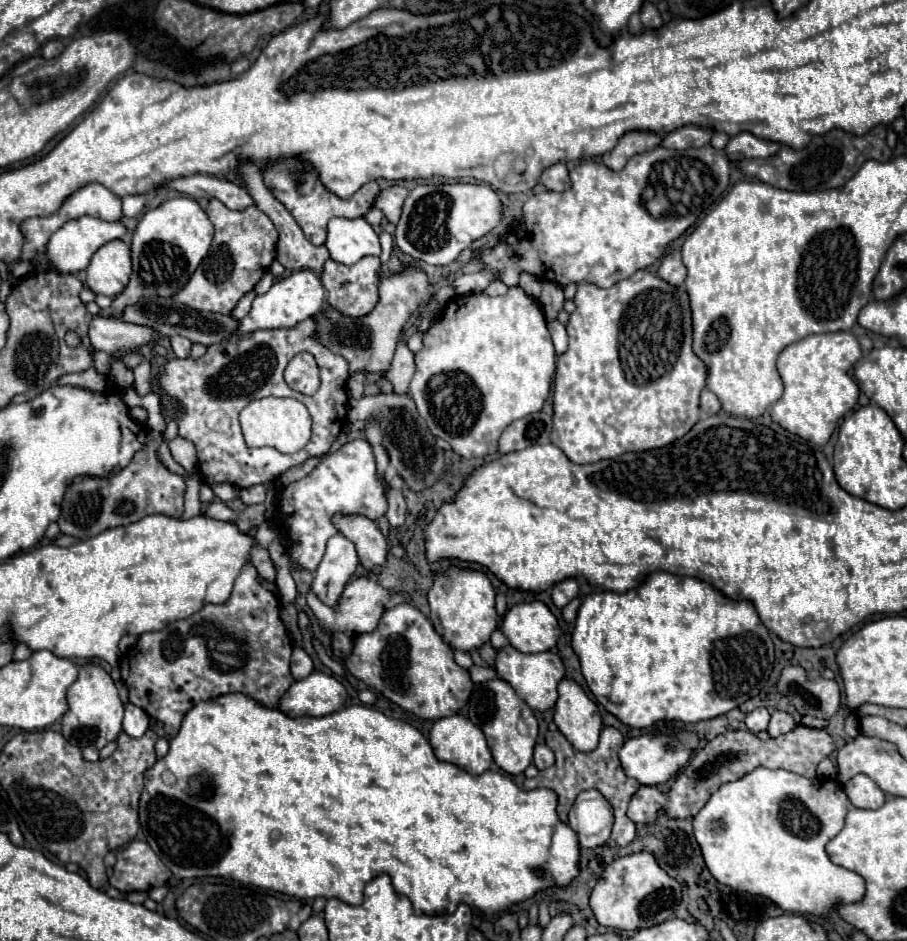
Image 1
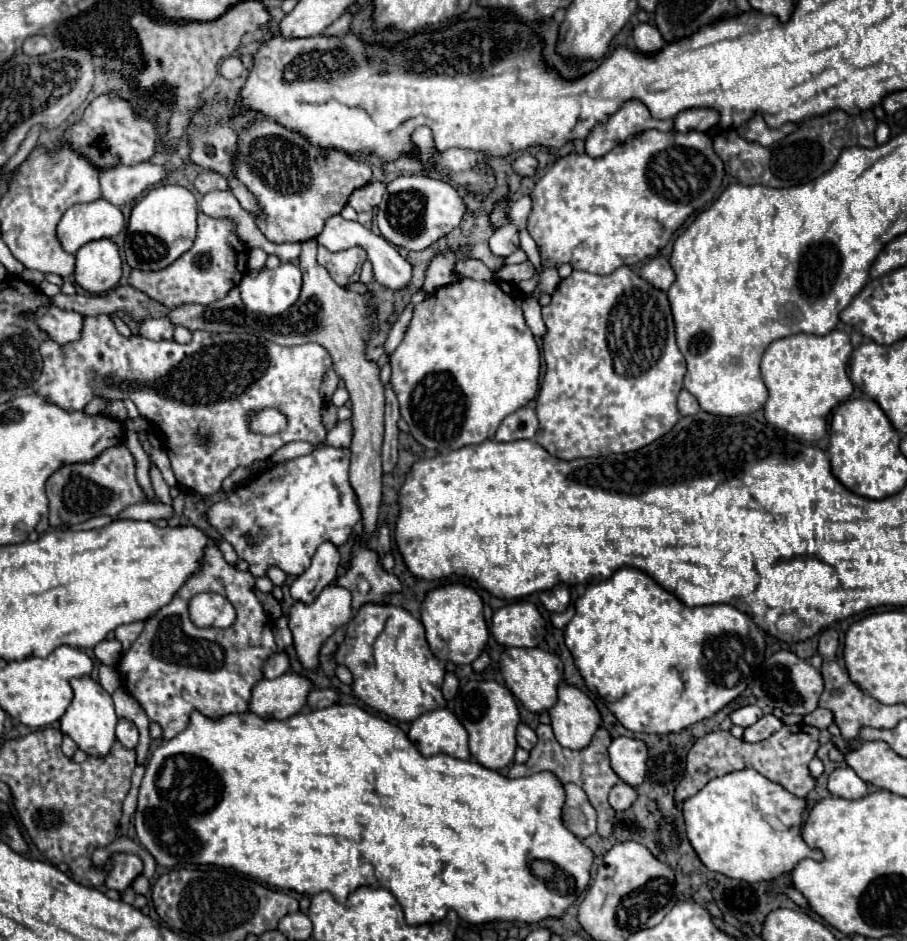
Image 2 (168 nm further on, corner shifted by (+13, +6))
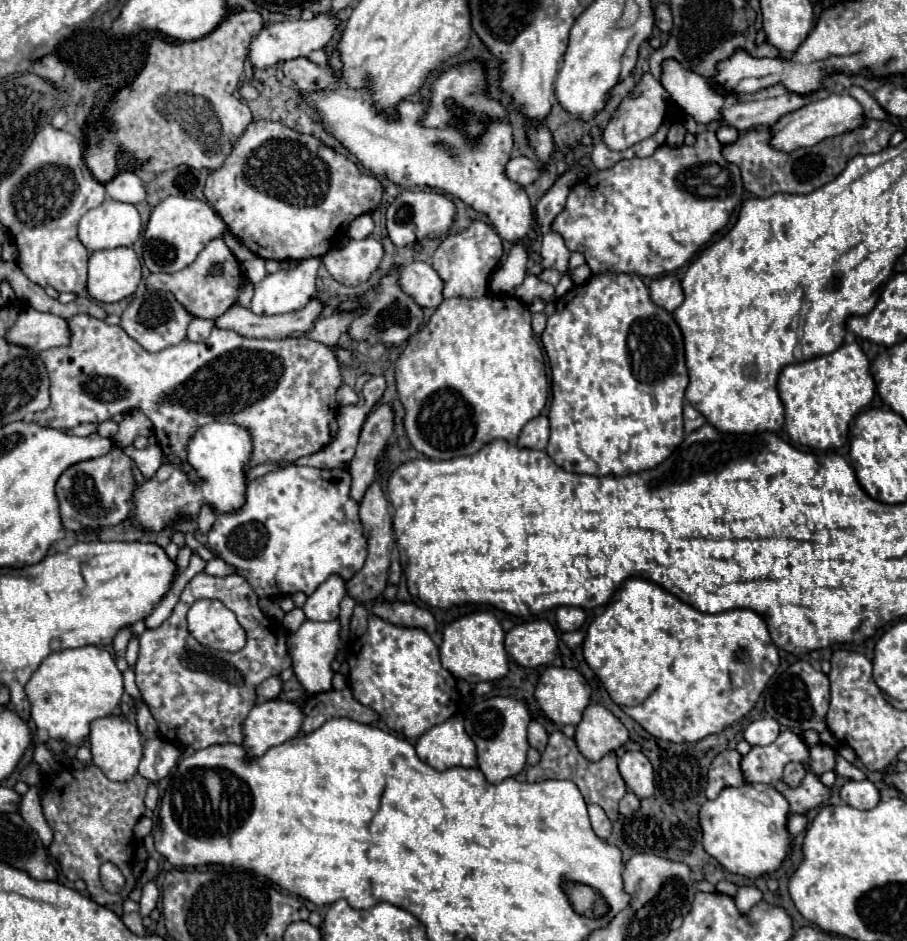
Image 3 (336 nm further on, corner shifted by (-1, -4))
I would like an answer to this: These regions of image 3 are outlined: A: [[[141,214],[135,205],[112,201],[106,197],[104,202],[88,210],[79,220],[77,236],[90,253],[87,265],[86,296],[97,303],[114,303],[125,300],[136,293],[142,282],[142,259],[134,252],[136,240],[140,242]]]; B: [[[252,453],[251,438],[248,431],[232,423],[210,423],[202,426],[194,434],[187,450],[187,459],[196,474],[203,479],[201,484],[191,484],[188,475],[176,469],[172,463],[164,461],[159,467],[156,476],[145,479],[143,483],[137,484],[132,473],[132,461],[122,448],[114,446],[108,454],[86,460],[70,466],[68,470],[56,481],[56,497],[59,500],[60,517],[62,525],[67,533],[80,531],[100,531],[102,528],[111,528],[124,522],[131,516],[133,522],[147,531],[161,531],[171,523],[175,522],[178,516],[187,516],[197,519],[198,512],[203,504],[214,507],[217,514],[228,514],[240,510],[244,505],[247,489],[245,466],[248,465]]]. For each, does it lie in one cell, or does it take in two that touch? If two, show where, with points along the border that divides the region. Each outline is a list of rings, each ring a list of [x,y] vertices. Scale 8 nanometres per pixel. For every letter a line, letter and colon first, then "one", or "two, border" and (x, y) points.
A: two, border (133, 247), (118, 246), (109, 249), (99, 249), (90, 254)
B: two, border (138, 484), (133, 493), (133, 505), (130, 515)

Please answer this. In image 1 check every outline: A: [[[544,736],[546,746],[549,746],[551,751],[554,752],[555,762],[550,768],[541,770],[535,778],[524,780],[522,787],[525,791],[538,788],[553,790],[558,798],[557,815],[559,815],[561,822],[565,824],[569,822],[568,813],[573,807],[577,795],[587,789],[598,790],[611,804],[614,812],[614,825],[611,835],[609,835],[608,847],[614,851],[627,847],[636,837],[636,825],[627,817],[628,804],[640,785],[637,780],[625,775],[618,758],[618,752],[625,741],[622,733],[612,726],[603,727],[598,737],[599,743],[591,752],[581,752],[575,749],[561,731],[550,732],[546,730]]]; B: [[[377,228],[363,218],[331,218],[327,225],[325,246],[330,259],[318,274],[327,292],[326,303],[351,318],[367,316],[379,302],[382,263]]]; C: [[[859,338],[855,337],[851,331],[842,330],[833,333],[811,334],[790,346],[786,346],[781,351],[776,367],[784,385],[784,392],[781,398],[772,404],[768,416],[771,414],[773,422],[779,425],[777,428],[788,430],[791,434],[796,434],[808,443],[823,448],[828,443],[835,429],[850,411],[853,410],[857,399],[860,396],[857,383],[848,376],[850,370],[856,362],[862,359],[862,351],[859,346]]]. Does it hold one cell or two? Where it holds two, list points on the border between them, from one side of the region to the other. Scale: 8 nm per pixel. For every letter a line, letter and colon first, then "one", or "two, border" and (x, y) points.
A: one
B: two, border (378, 256), (373, 254), (365, 255), (349, 264), (330, 259)
C: one

